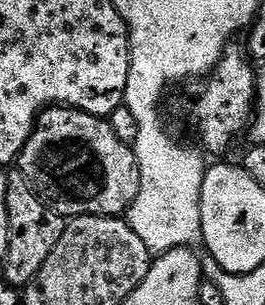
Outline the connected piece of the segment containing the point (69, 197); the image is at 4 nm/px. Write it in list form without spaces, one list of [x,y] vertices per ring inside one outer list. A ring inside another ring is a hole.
[[[53,106],[35,121],[35,131],[19,153],[18,170],[35,187],[40,198],[64,219],[86,214],[118,218],[137,200],[141,172],[134,149],[117,140],[110,121],[71,106]]]

